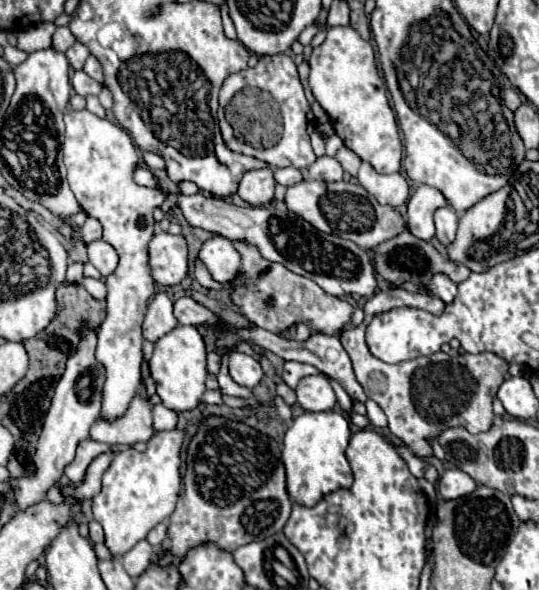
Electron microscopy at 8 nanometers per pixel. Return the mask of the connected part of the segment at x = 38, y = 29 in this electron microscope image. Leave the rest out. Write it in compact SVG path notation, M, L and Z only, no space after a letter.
M38 23L18 33L18 49L22 51L38 51L50 47L50 37L54 33L54 23Z

